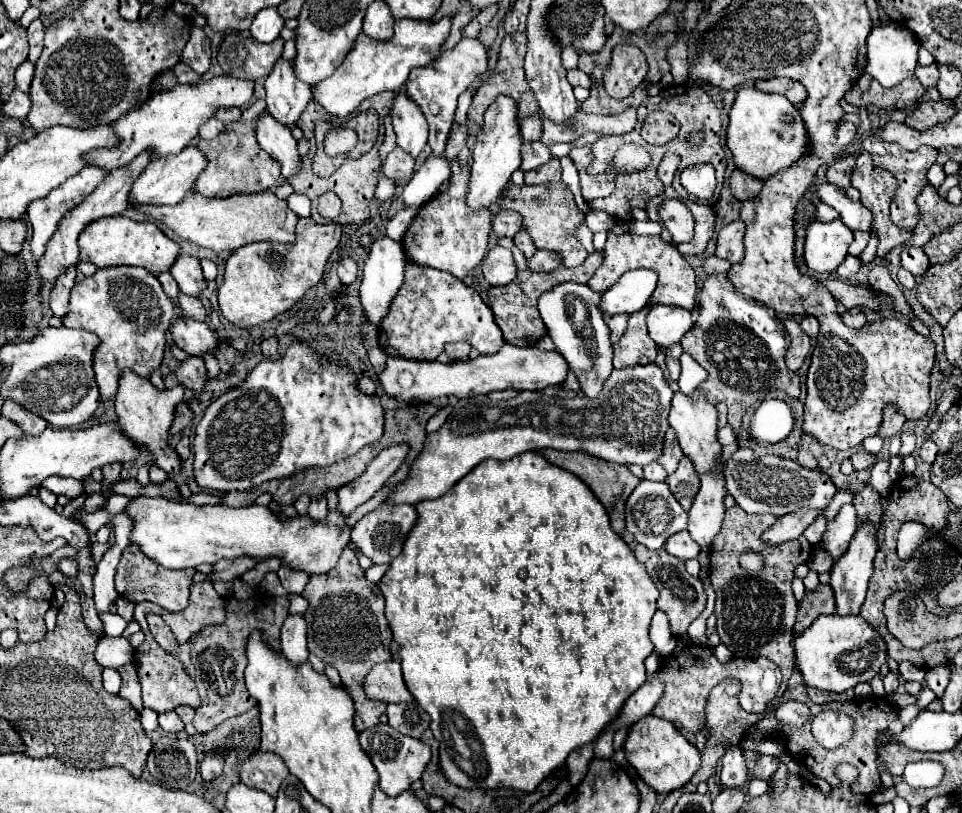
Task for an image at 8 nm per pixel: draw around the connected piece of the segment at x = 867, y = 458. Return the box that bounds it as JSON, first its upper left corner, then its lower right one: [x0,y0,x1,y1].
[850,450,876,470]

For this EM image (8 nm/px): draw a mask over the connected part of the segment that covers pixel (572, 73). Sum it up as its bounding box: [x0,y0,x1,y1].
[568,68,592,88]

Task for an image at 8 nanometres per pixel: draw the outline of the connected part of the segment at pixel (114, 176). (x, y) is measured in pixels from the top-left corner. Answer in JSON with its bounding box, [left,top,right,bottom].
[38,152,150,284]

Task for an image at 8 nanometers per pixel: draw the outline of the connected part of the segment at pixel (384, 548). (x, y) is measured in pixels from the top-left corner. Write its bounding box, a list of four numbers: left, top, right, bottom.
[352,504,418,564]

